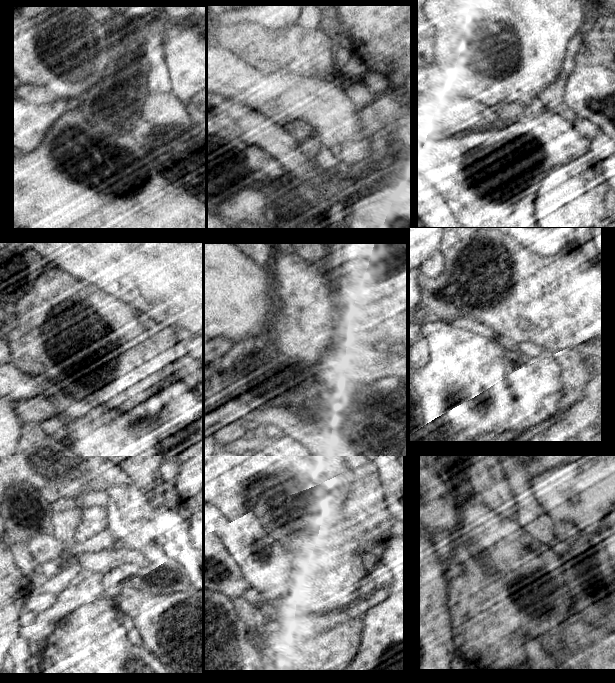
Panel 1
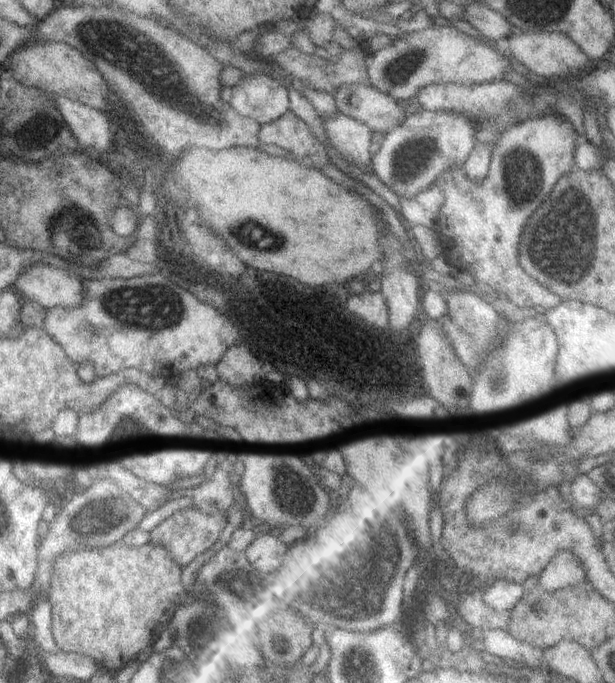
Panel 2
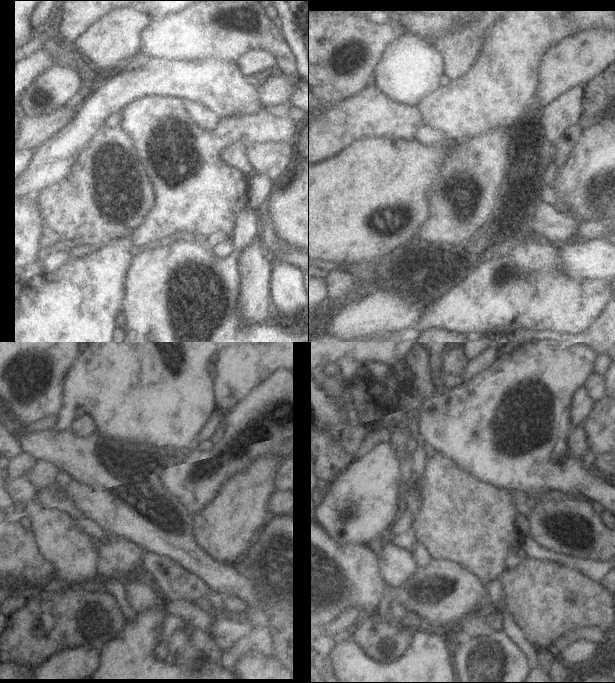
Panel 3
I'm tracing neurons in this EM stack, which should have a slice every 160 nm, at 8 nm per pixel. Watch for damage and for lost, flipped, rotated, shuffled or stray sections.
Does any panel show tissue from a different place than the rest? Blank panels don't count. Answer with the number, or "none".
none

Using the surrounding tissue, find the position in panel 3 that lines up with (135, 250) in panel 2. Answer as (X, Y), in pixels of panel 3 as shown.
(532, 221)

